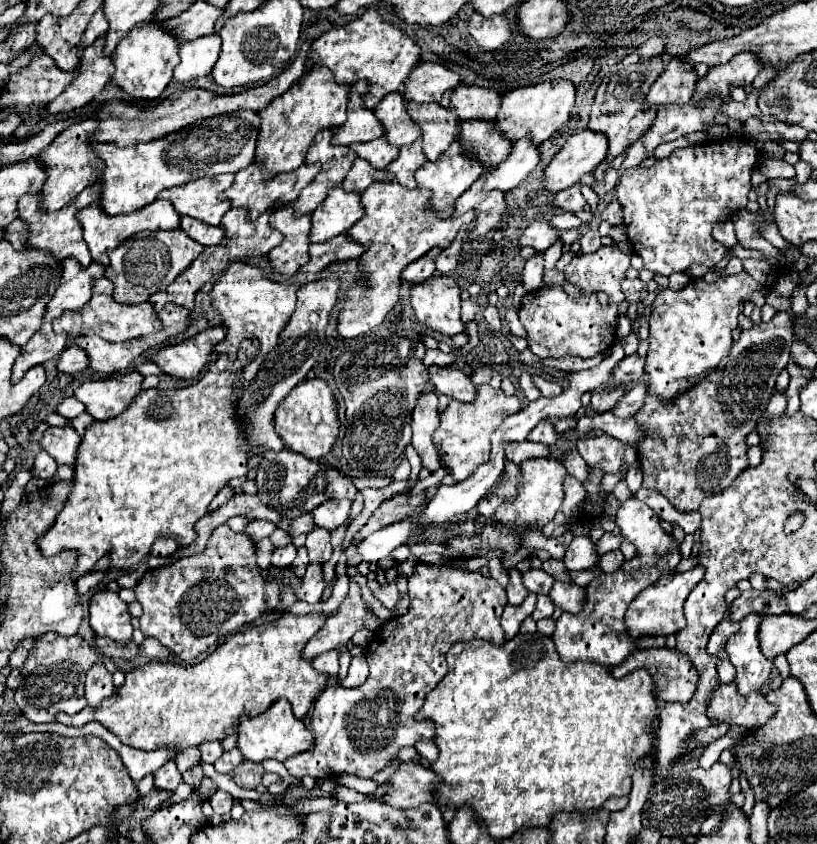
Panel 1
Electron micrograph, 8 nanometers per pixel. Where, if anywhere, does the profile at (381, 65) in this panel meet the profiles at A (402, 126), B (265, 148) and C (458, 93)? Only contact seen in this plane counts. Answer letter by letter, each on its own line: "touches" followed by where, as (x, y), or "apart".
A: touches (384, 96)
B: touches (332, 74)
C: apart

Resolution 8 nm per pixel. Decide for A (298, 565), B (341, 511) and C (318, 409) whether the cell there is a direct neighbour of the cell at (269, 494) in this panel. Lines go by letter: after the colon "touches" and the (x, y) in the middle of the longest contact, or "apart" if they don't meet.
A: apart
B: touches (331, 498)
C: touches (302, 454)

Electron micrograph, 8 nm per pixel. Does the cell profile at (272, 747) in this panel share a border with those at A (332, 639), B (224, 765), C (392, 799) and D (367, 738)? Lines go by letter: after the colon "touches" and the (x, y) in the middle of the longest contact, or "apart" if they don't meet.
A: apart
B: touches (240, 752)
C: apart
D: touches (305, 750)

